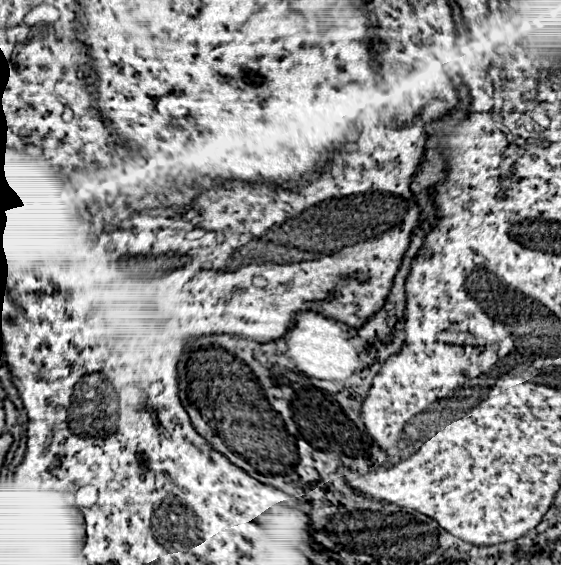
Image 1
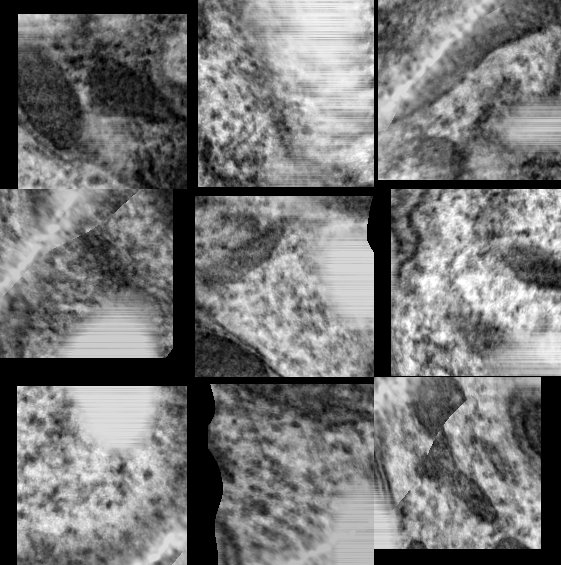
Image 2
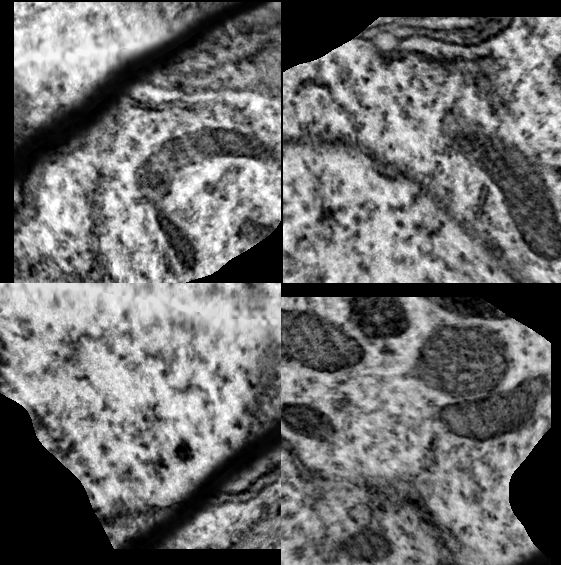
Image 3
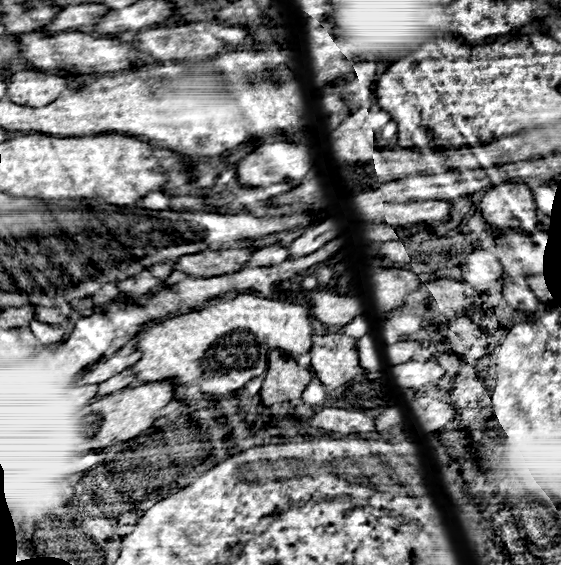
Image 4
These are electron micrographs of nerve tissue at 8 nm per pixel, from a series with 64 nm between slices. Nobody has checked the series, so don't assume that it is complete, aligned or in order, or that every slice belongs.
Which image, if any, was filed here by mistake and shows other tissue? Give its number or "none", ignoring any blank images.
4

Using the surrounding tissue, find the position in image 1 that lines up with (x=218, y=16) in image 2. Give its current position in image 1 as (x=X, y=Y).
(x=40, y=47)

